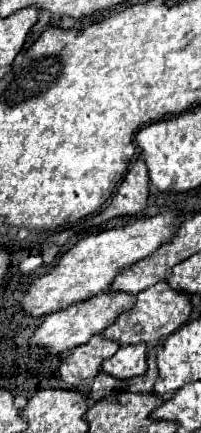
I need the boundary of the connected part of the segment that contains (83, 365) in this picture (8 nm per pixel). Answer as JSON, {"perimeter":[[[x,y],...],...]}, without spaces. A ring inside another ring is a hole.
{"perimeter":[[[91,336],[87,344],[81,344],[69,352],[59,366],[59,376],[67,386],[87,386],[101,370],[101,362],[111,358],[119,348],[117,342],[105,340],[103,336]]]}

